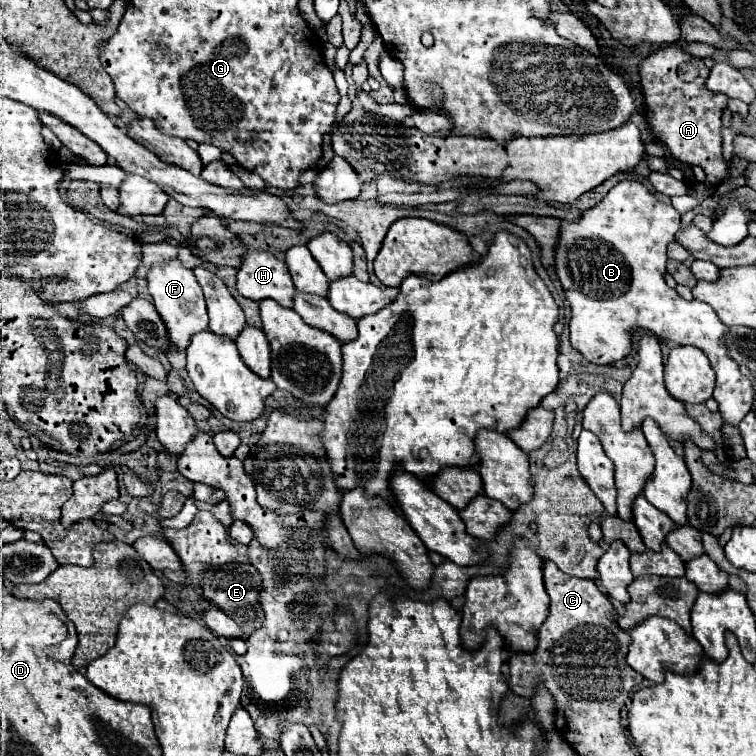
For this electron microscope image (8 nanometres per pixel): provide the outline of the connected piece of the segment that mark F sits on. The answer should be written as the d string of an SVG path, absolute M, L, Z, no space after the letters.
M175 257L169 263L153 265L147 271L147 285L149 285L149 293L153 297L153 305L169 329L169 339L171 339L173 347L187 349L191 335L207 329L207 321L209 321L201 285L197 283L193 271L183 267L183 263Z

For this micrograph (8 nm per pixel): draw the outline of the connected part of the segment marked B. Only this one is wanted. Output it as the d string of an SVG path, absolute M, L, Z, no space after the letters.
M661 175L661 195L649 193L639 181L621 181L617 183L603 201L599 201L595 207L587 209L577 223L563 221L563 231L557 245L555 255L555 267L557 277L563 285L565 297L571 305L571 345L583 353L583 357L597 365L609 365L625 355L631 353L631 333L637 331L649 331L655 337L663 341L671 341L677 345L695 345L699 347L711 361L711 367L717 375L717 385L713 399L719 405L719 413L723 419L723 425L739 425L741 419L753 411L755 401L755 389L751 381L741 373L739 365L729 357L729 349L725 343L725 335L729 333L729 327L719 321L719 317L713 313L713 309L697 299L683 299L675 289L671 289L663 275L665 275L665 261L667 261L667 245L675 241L675 233L679 231L681 215L673 209L669 203L671 195L685 195L687 187L681 181L675 181L671 175Z

